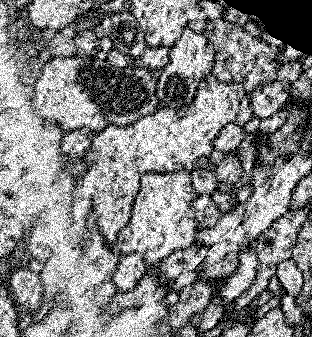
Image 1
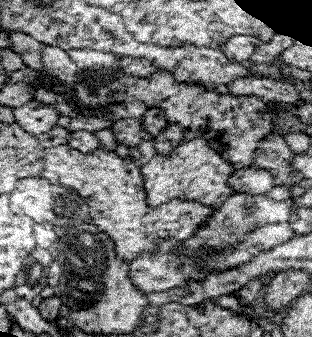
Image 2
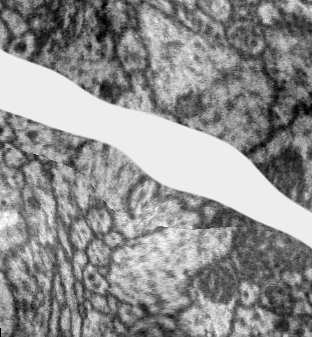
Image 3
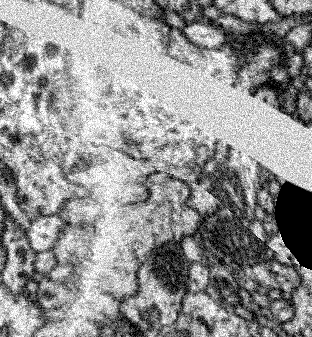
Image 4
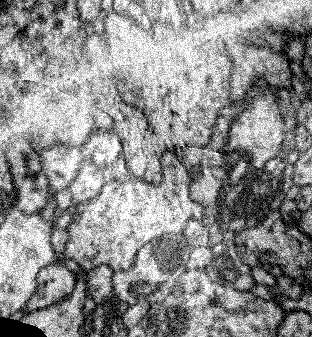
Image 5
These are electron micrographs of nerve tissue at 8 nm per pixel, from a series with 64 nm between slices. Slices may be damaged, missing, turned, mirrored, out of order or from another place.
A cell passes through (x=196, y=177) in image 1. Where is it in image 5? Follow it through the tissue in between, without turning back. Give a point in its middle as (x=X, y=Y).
(x=121, y=172)

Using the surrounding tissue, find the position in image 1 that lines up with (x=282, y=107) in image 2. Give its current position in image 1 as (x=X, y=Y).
(x=213, y=300)

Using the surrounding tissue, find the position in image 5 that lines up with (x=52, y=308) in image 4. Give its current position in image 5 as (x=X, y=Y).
(x=58, y=246)

